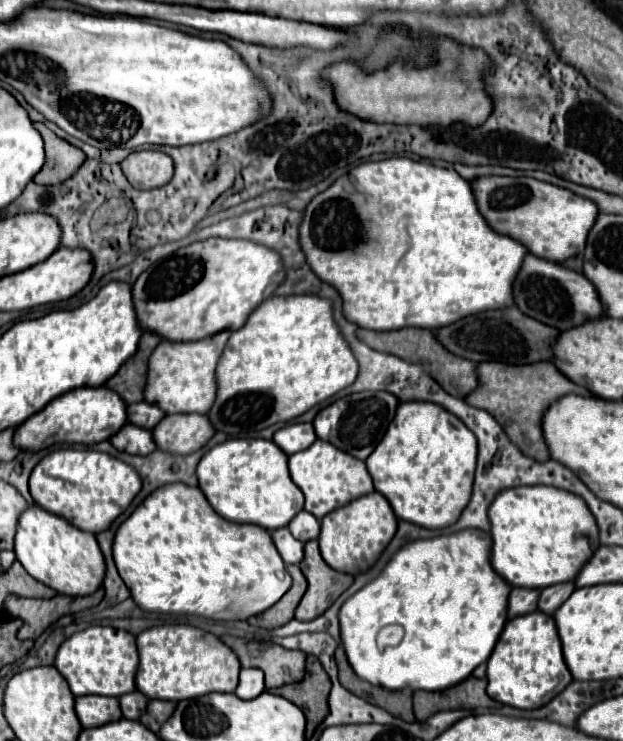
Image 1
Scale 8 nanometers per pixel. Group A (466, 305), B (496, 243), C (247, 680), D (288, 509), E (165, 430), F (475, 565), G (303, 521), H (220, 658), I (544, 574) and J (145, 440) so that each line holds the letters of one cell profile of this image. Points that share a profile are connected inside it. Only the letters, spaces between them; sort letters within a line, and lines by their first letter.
A B
C
D
E
F
G
H
I
J

